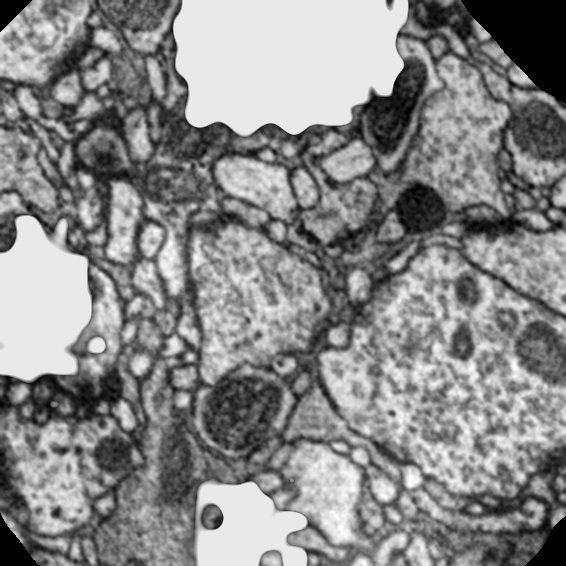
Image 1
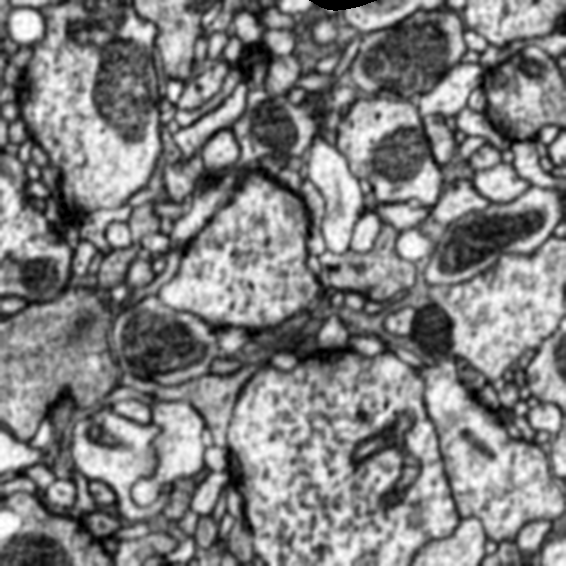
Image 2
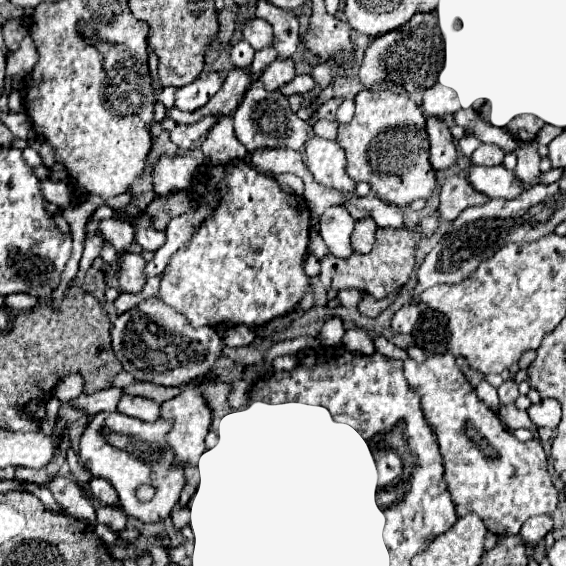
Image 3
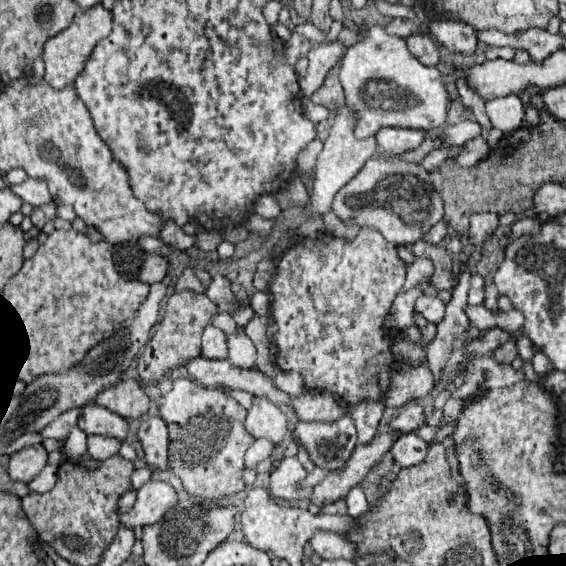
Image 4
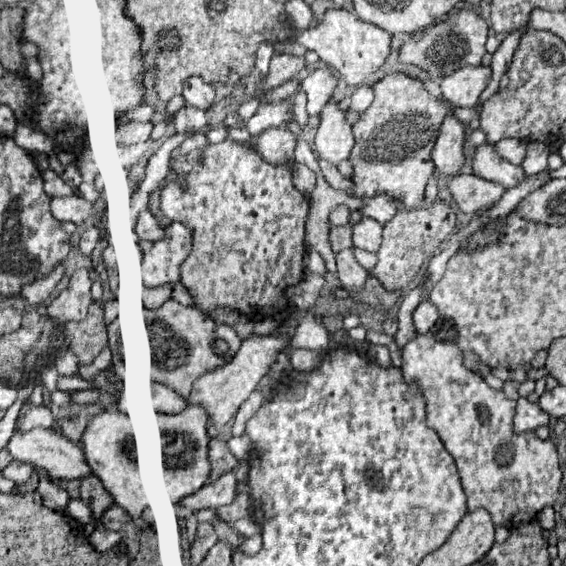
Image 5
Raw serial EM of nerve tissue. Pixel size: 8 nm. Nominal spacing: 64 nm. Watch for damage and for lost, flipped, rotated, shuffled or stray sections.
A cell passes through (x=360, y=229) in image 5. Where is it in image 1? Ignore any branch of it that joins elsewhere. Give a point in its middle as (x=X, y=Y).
(x=305, y=187)

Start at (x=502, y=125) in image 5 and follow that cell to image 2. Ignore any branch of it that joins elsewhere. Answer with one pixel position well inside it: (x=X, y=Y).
(x=527, y=93)

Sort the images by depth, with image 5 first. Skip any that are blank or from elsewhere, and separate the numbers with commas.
5, 4, 3, 2, 1

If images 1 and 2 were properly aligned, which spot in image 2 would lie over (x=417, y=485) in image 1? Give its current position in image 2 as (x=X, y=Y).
(x=233, y=520)

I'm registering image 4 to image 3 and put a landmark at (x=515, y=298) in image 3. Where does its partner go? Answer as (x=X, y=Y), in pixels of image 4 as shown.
(x=52, y=308)

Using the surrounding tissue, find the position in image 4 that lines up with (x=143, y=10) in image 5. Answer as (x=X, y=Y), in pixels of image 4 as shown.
(x=482, y=522)

